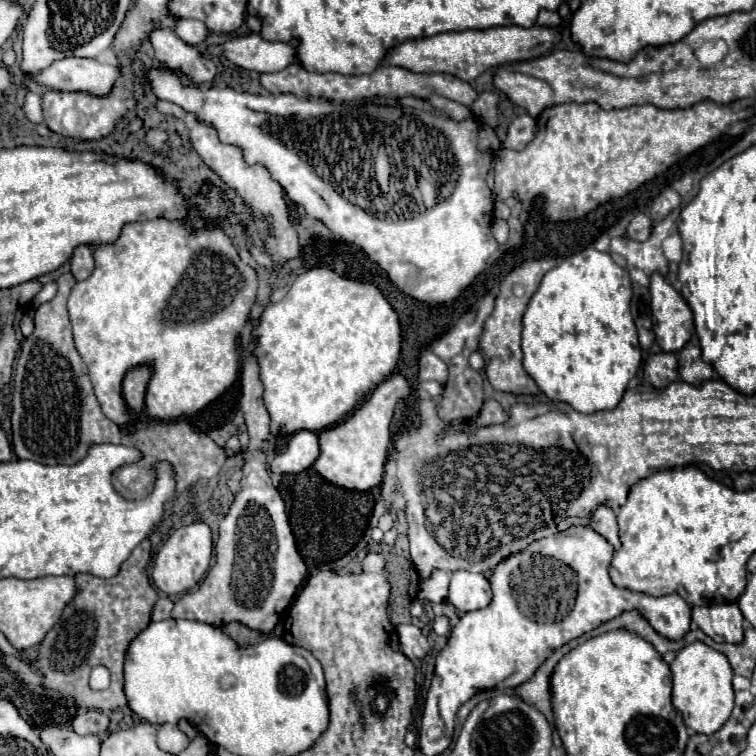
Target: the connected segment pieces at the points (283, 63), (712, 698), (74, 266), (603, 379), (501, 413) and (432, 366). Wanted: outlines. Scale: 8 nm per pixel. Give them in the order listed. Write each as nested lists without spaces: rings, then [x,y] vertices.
[[[259,32],[233,38],[221,46],[211,46],[211,54],[223,54],[233,64],[253,72],[281,72],[297,62],[297,40],[269,42]]]
[[[695,640],[695,644],[689,644],[681,648],[671,662],[673,672],[673,706],[683,714],[685,724],[699,734],[713,734],[717,732],[733,710],[733,688],[731,678],[733,670],[721,652],[715,652],[715,648]]]
[[[77,246],[73,256],[71,256],[71,274],[75,276],[75,280],[85,280],[95,268],[95,260],[93,260],[93,252],[89,246]]]
[[[585,248],[559,266],[551,268],[523,314],[521,348],[525,352],[525,370],[537,382],[547,398],[571,404],[577,412],[591,414],[615,408],[627,388],[627,382],[641,366],[641,346],[631,316],[631,278],[629,272],[613,262],[609,252]]]
[[[487,400],[481,408],[481,416],[477,420],[479,426],[491,426],[491,424],[503,424],[507,420],[507,412],[493,400]]]
[[[425,350],[419,358],[419,380],[437,380],[443,382],[447,380],[447,366],[445,362],[435,356],[431,350]]]

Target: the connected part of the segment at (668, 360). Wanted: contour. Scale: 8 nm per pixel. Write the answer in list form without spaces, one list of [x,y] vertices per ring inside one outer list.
[[[659,352],[647,358],[643,366],[645,382],[653,388],[665,388],[667,384],[675,382],[679,378],[677,372],[677,358],[673,352]]]

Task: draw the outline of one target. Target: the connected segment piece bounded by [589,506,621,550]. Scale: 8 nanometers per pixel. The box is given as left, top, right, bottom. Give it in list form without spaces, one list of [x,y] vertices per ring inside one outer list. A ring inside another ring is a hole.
[[[599,506],[593,516],[591,516],[591,522],[589,526],[599,532],[601,536],[605,536],[615,550],[619,550],[621,542],[619,542],[619,532],[617,532],[617,518],[615,518],[615,512],[607,506]]]

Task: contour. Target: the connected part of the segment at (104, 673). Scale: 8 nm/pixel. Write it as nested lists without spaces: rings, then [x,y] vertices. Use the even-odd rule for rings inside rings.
[[[96,666],[91,671],[89,685],[92,689],[105,689],[110,684],[110,672],[105,666]]]

